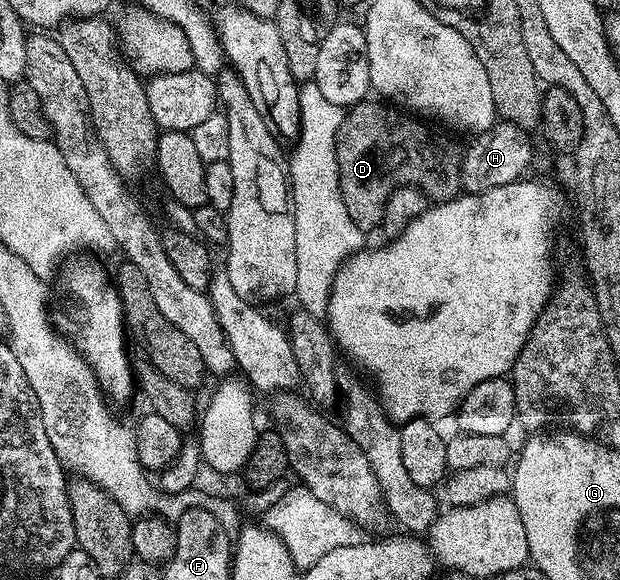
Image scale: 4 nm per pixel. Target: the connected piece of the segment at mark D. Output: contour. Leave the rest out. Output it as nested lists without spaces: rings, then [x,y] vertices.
[[[370,101],[357,102],[346,110],[336,136],[336,160],[340,176],[340,192],[344,196],[344,208],[348,208],[348,216],[352,216],[352,224],[356,224],[364,232],[370,232],[373,226],[374,229],[381,227],[384,208],[388,204],[391,192],[398,186],[420,184],[422,193],[435,203],[457,198],[462,190],[464,153],[461,145],[458,147],[450,138],[437,138],[428,127],[421,126],[426,124],[415,120],[409,113],[393,105],[383,104],[381,101],[378,101],[379,103]]]

